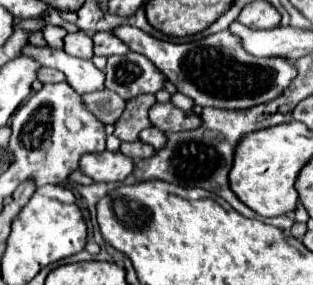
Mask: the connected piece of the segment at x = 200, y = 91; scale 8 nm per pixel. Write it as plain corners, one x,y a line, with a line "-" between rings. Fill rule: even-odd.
123,25
113,31
131,51
145,55
183,95
191,97
195,105
219,109
251,109
281,95
297,77
297,69
287,57
251,57
241,49
241,39
229,31
219,31
191,43
171,43
151,37
149,33

